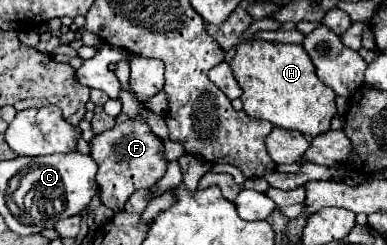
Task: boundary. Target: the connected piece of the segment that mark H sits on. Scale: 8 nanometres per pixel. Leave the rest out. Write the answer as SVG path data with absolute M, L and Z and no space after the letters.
M246 40L238 44L236 56L230 64L238 84L244 90L244 112L250 118L268 120L274 126L298 130L310 138L330 130L336 114L336 94L318 80L314 64L300 44Z

